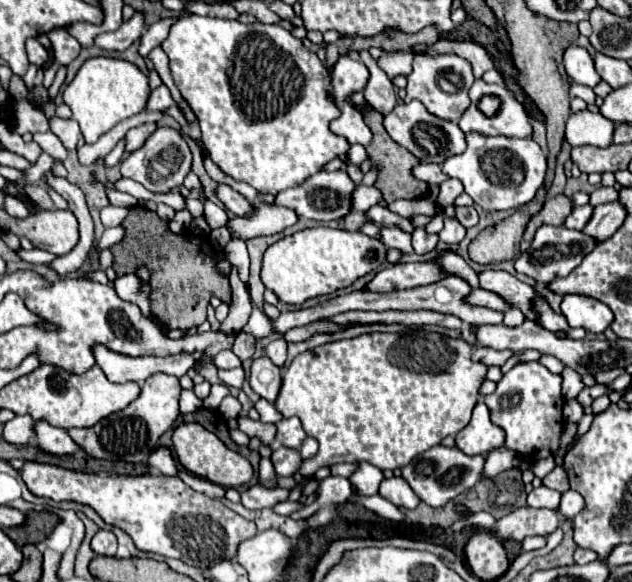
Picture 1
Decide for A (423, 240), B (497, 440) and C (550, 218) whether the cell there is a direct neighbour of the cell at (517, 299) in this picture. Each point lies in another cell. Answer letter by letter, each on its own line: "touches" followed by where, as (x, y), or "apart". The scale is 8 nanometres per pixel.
A: apart
B: apart
C: apart

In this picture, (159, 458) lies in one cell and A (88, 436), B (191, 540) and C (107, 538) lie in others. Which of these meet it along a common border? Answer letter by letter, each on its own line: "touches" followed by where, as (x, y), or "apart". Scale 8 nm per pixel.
A: touches (149, 453)
B: touches (161, 474)
C: apart

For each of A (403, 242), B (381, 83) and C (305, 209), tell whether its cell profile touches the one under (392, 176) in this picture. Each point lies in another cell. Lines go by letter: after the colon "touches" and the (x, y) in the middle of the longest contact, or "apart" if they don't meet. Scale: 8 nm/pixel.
A: apart
B: touches (376, 110)
C: apart

